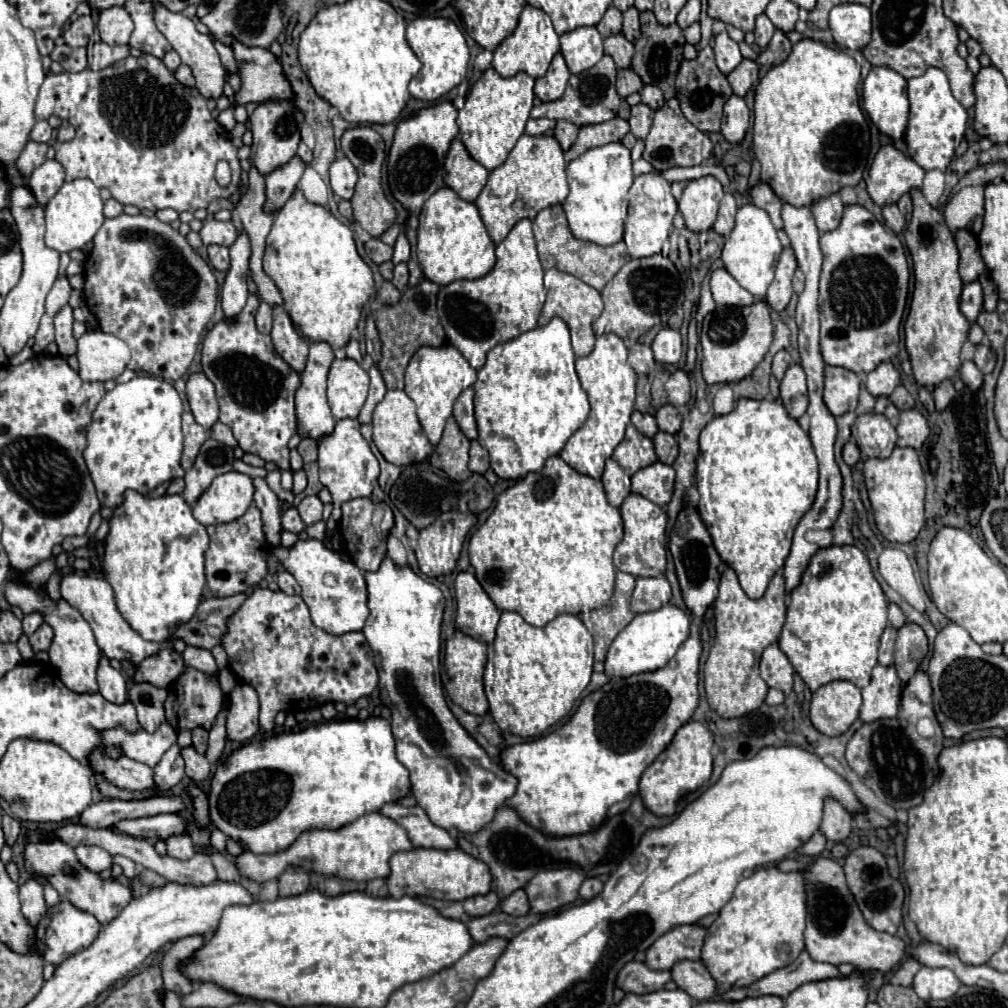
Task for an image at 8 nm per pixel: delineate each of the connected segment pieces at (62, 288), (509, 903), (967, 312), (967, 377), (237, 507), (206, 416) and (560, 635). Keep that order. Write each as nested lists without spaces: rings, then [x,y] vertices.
[[[59,278],[59,280],[53,284],[51,292],[47,294],[47,300],[45,300],[45,312],[47,312],[49,316],[55,316],[55,314],[67,304],[69,294],[71,294],[71,286],[69,286],[67,278]]]
[[[519,888],[509,898],[505,898],[503,904],[501,904],[501,910],[511,914],[511,916],[525,916],[525,914],[529,914],[529,898],[527,898],[525,888]]]
[[[977,280],[963,286],[963,294],[961,294],[959,308],[961,308],[963,316],[969,322],[975,322],[975,318],[979,316],[979,312],[983,308],[983,292],[981,292],[981,284]]]
[[[963,362],[961,366],[961,380],[967,388],[979,390],[983,386],[983,372],[975,366],[975,362]]]
[[[227,472],[213,480],[193,506],[193,516],[203,524],[237,520],[253,502],[253,480],[241,472]]]
[[[195,372],[189,376],[187,400],[195,420],[209,430],[219,418],[219,404],[215,398],[215,386],[203,372]]]
[[[503,612],[495,639],[488,645],[488,659],[483,675],[489,712],[495,718],[497,726],[505,732],[523,738],[541,736],[543,732],[547,732],[547,728],[557,724],[573,710],[577,698],[587,688],[591,674],[593,674],[593,636],[579,620],[579,616],[561,614],[547,626],[535,628],[527,624],[517,612]]]

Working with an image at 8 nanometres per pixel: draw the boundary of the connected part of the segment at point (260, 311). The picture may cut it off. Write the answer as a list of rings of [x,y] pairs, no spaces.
[[[261,302],[259,308],[257,308],[257,314],[255,314],[255,322],[257,322],[257,330],[263,332],[263,334],[269,334],[271,332],[271,306]]]

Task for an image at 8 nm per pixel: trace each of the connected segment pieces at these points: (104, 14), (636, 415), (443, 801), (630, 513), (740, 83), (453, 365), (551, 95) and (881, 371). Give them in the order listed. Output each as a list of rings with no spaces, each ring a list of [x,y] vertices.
[[[113,6],[107,10],[101,10],[99,16],[99,34],[101,40],[115,46],[115,44],[127,44],[129,36],[133,32],[133,20],[129,12],[121,6]]]
[[[633,412],[631,414],[631,424],[643,434],[643,436],[649,436],[649,438],[653,438],[655,434],[657,434],[657,422],[655,422],[655,418],[651,416],[651,414],[641,414],[641,412]]]
[[[389,556],[383,558],[377,572],[363,576],[371,612],[363,634],[379,670],[381,702],[391,708],[397,758],[411,772],[413,796],[435,826],[455,828],[463,834],[479,832],[493,820],[495,810],[515,794],[517,778],[485,754],[445,702],[439,670],[445,598],[435,584],[423,580],[409,566],[399,568]]]
[[[629,494],[619,510],[625,524],[625,538],[615,548],[615,566],[621,572],[633,576],[661,576],[665,572],[667,562],[667,546],[665,546],[667,514],[663,512],[663,508],[643,498],[641,494]]]
[[[743,60],[727,78],[733,92],[737,96],[745,96],[747,90],[759,80],[759,66],[755,60]]]
[[[443,344],[441,348],[419,348],[411,356],[405,370],[405,392],[417,404],[419,422],[431,444],[439,442],[457,396],[465,388],[473,386],[475,380],[477,380],[477,370],[471,368],[469,362],[463,358],[463,354],[451,344]]]
[[[555,54],[549,70],[545,76],[535,80],[535,96],[541,98],[541,102],[551,102],[563,96],[567,80],[569,80],[571,72],[563,60],[563,54]]]
[[[881,362],[867,374],[865,386],[873,396],[889,396],[899,386],[899,372],[891,362]]]

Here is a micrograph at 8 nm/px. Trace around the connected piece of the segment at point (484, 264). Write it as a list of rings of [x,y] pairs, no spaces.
[[[439,188],[423,206],[417,230],[417,258],[427,280],[451,284],[453,280],[475,280],[495,266],[495,244],[473,202],[457,196],[455,190]]]

